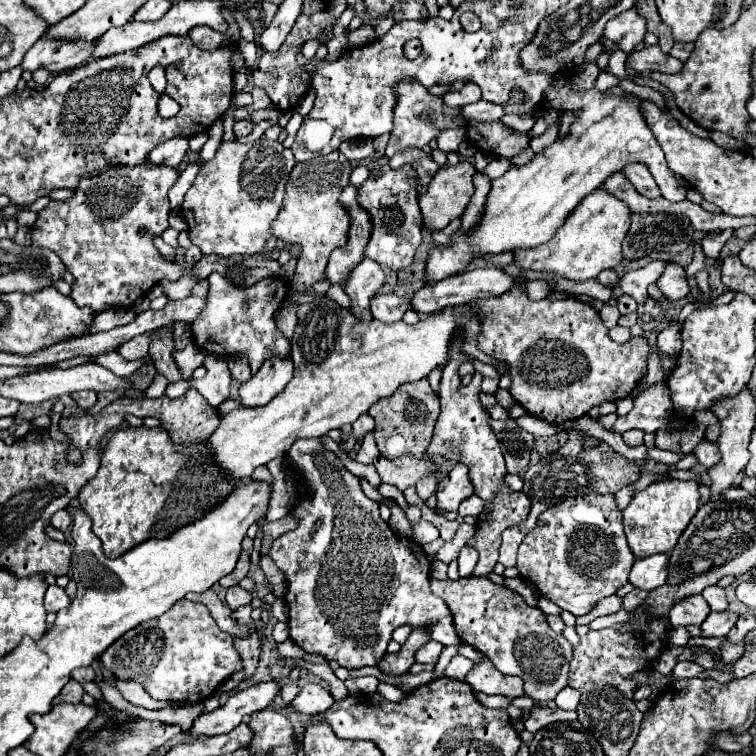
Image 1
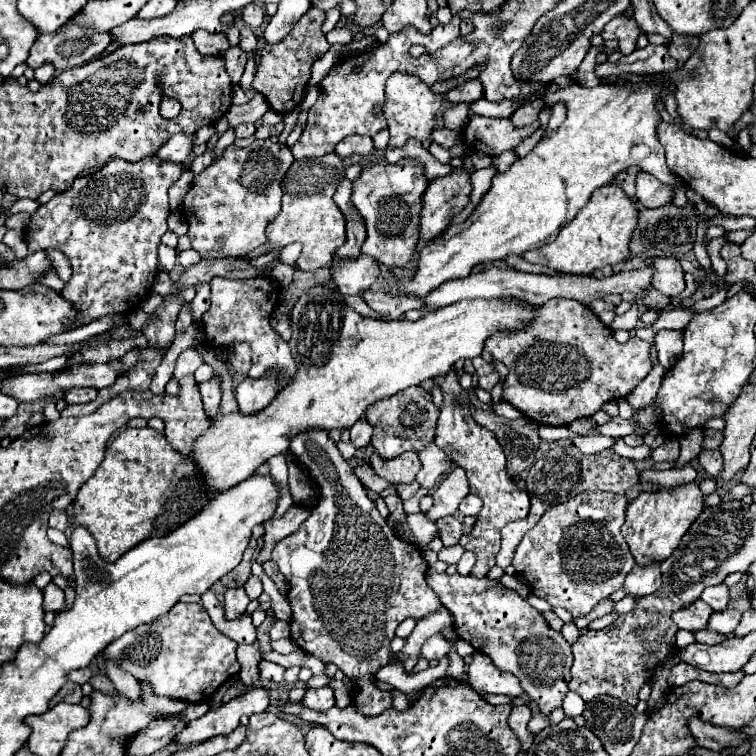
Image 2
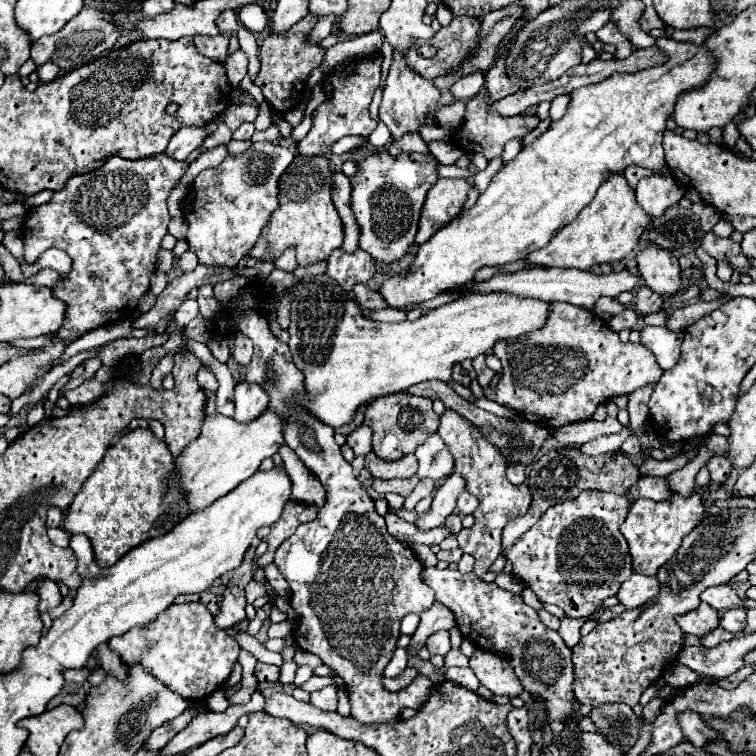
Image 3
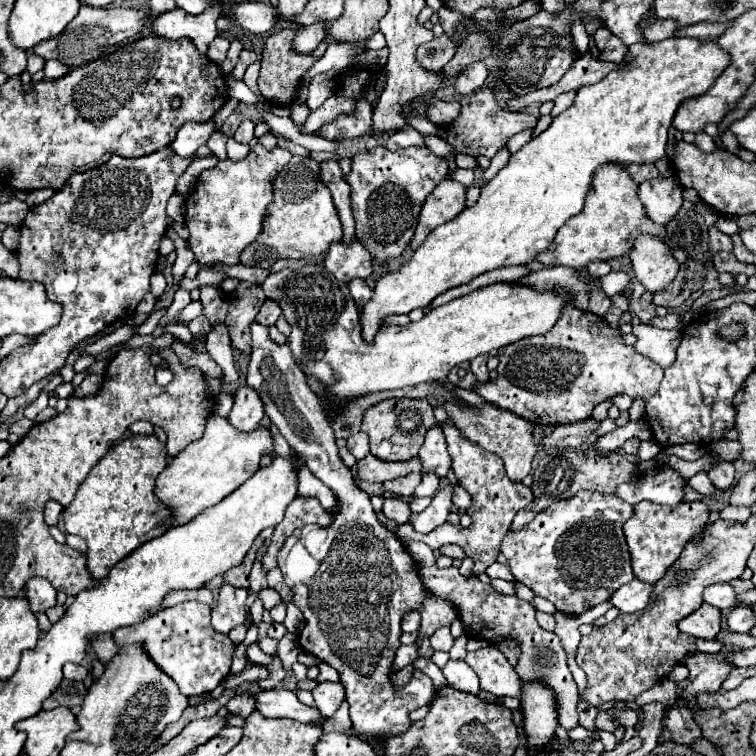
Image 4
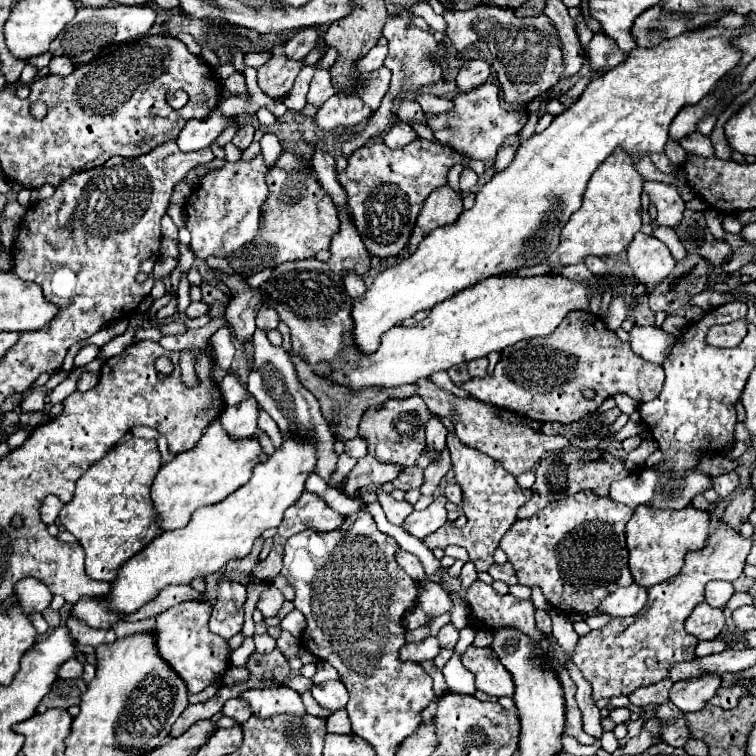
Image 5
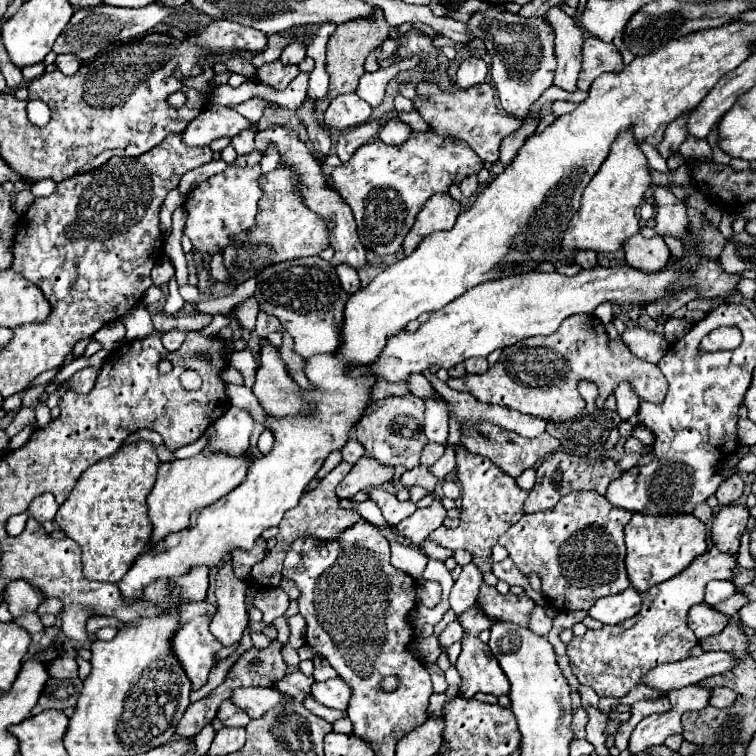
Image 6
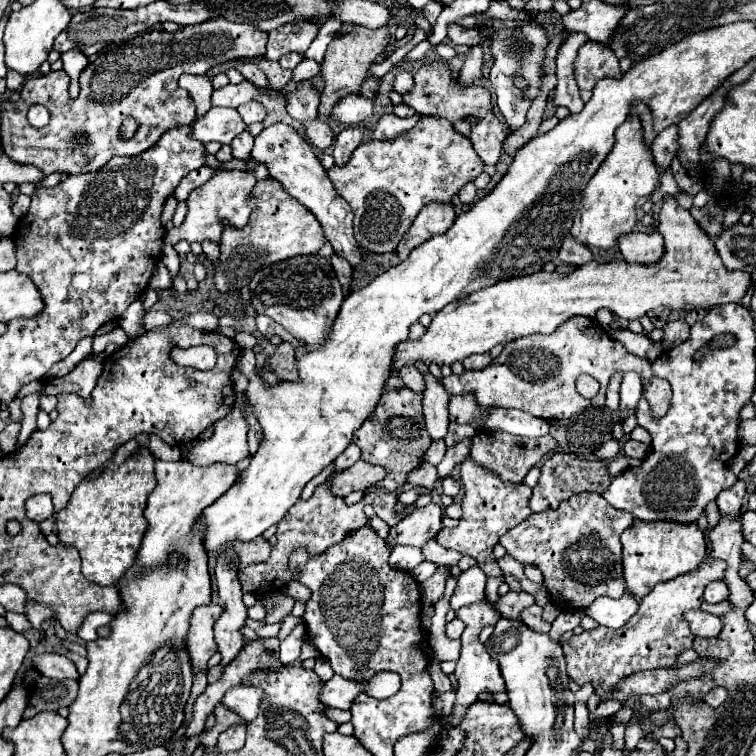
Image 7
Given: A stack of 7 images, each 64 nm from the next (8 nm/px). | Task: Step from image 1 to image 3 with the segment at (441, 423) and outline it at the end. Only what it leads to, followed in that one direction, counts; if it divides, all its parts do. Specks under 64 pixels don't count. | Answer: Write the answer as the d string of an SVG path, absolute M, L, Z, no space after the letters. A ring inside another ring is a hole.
M454 410L444 412L444 416L440 418L438 434L444 438L450 454L454 456L454 472L464 476L466 490L470 494L474 494L480 502L478 510L472 514L474 516L474 526L462 528L458 532L456 540L458 540L462 552L476 558L476 564L474 564L472 572L476 576L482 576L482 574L488 572L492 562L502 552L502 540L500 540L502 528L508 524L510 518L526 514L526 510L530 508L532 494L530 494L526 484L514 486L514 484L508 482L508 478L506 478L506 460L500 454L500 450L496 450L496 446L492 446L472 424L468 424L466 418L456 414Z

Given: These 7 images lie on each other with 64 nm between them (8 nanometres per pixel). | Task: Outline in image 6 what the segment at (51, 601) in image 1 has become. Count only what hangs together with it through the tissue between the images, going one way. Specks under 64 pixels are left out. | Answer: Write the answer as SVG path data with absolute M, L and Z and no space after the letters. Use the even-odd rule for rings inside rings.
M16 580L6 586L4 590L4 602L8 604L8 610L12 616L22 616L26 612L36 612L38 604L42 602L42 594L36 592L28 582Z

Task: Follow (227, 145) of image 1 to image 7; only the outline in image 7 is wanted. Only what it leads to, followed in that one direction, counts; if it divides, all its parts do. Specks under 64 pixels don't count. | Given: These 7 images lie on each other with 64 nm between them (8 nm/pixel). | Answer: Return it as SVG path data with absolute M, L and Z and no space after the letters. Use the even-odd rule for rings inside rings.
M220 170L216 176L212 176L206 184L202 184L200 188L192 190L186 204L188 204L188 214L186 220L182 222L180 228L170 228L164 234L164 242L166 244L178 244L180 240L188 240L188 242L204 242L204 240L214 240L220 242L220 234L222 234L222 220L228 220L232 226L242 228L244 224L248 224L248 216L256 206L256 200L250 196L252 188L256 184L254 172L250 170Z

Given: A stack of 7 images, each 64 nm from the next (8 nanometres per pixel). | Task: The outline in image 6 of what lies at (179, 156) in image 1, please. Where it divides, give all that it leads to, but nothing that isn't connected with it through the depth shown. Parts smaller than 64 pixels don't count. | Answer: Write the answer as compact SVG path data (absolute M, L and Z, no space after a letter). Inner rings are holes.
M210 104L204 112L200 112L198 118L188 124L182 140L188 146L208 146L216 138L234 138L244 128L250 128L250 122L236 110Z

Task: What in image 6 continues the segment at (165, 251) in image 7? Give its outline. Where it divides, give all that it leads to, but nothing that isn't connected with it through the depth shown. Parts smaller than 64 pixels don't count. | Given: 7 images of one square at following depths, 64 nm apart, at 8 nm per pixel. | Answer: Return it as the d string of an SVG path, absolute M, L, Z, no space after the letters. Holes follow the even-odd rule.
M173 276L168 282L169 296L163 308L163 313L167 315L177 314L184 305L184 299L179 293L179 286L176 277Z

